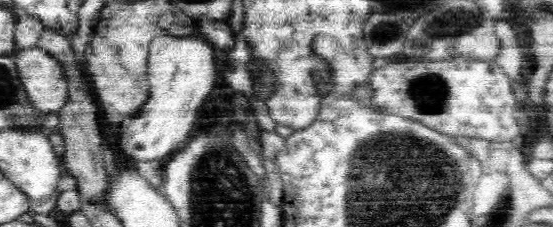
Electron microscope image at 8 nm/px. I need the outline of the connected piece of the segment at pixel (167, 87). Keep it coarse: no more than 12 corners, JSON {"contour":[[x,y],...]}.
{"contour":[[205,38],[150,43],[150,98],[115,151],[177,153],[216,85]]}

